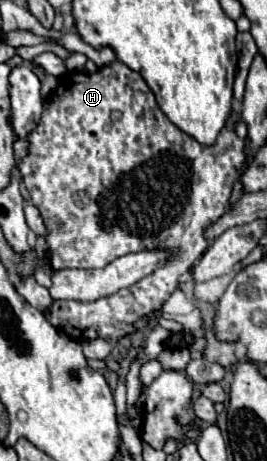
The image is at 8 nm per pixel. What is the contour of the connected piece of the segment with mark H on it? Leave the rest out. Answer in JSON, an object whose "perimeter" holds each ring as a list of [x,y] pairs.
{"perimeter":[[[115,60],[95,74],[73,72],[59,78],[57,90],[47,98],[43,114],[35,130],[29,134],[27,154],[19,158],[23,182],[31,194],[31,202],[39,208],[47,226],[49,264],[54,270],[65,268],[103,268],[131,252],[165,250],[169,252],[165,264],[153,274],[141,278],[129,288],[101,298],[93,304],[73,300],[57,300],[45,310],[45,318],[57,330],[71,338],[119,342],[123,336],[137,332],[137,320],[157,312],[163,302],[179,288],[179,278],[189,274],[195,260],[203,256],[209,242],[205,232],[215,224],[227,208],[231,186],[245,166],[245,140],[237,138],[233,124],[239,116],[233,114],[213,146],[201,146],[189,134],[181,132],[157,106],[155,96],[141,74],[133,72],[123,62]]]}

